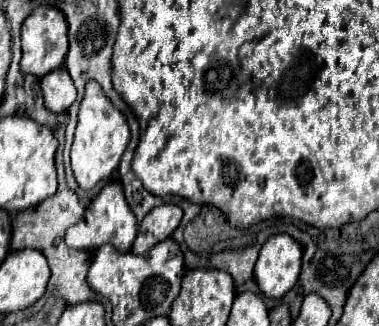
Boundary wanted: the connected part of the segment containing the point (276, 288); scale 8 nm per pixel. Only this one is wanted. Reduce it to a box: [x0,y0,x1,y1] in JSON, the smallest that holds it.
[254,233,302,297]

